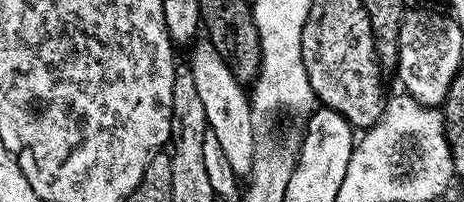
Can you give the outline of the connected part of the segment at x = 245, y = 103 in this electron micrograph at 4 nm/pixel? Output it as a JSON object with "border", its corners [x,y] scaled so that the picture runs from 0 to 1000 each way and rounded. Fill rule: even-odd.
{"border":[[[422,198],[412,213],[409,243],[414,243],[409,322],[418,416],[427,431],[427,480],[444,530],[448,639],[461,653],[461,673],[470,673],[487,792],[496,792],[509,866],[534,871],[541,851],[541,817],[547,812],[547,678],[539,599],[537,450],[511,396],[504,356],[487,337],[487,297],[470,277],[470,238],[461,238],[457,208]]]}

